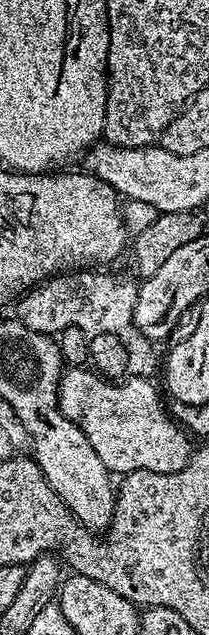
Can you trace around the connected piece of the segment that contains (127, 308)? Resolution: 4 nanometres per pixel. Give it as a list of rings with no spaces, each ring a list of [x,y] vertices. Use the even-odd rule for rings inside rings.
[[[67,271],[61,275],[46,278],[17,298],[17,320],[27,325],[34,333],[58,335],[66,327],[80,327],[90,344],[90,358],[93,368],[107,379],[129,379],[146,377],[154,365],[155,346],[134,326],[134,308],[138,298],[138,285],[126,277],[113,277],[110,271]]]

